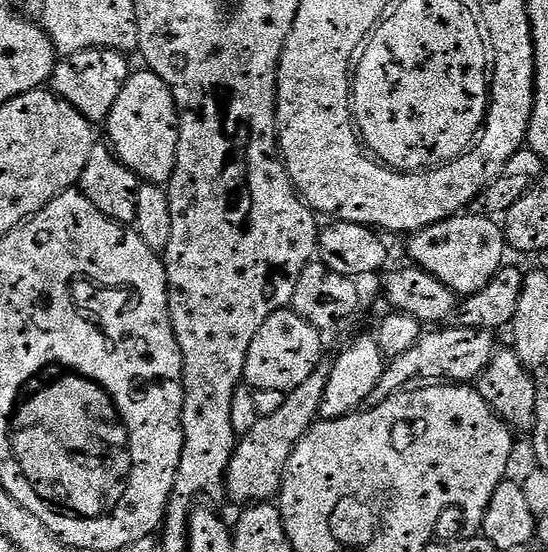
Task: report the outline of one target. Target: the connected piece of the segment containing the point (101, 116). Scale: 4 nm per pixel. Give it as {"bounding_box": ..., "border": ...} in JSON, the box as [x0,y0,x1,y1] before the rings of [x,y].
{"bounding_box":[51,49,131,123],"border":[[[91,49],[78,54],[62,56],[53,69],[51,78],[52,92],[94,123],[108,122],[115,99],[125,92],[125,84],[131,72],[130,59],[124,52],[115,49]]]}

